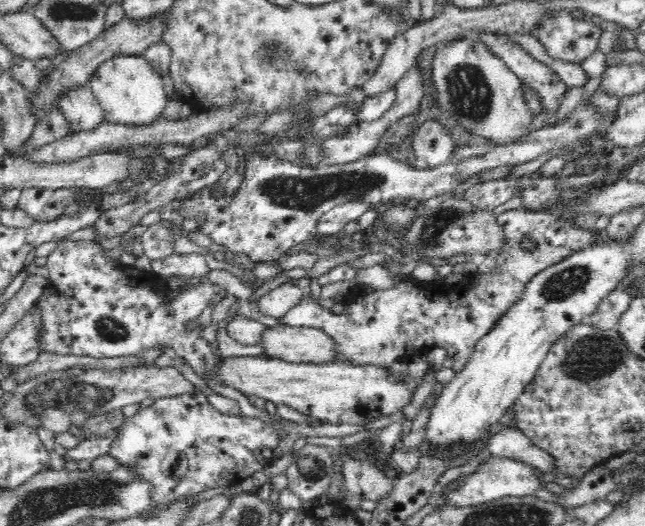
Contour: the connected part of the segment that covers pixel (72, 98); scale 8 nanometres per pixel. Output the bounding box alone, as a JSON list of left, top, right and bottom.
[59,85,106,134]

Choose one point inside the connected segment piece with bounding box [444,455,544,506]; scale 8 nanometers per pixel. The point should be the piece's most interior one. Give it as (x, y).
(497, 477)

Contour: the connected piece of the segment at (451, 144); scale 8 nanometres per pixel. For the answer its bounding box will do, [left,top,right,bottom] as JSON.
[412,119,456,169]

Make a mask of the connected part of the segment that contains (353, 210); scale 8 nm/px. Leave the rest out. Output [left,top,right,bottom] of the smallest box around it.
[316,202,370,236]

